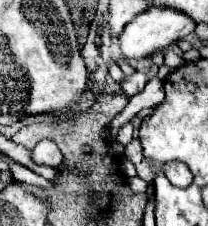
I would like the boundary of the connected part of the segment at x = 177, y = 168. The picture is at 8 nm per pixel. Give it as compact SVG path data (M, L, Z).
M166 162L160 170L166 174L166 178L174 186L184 188L184 186L190 186L192 184L192 174L190 174L190 170L182 162Z

